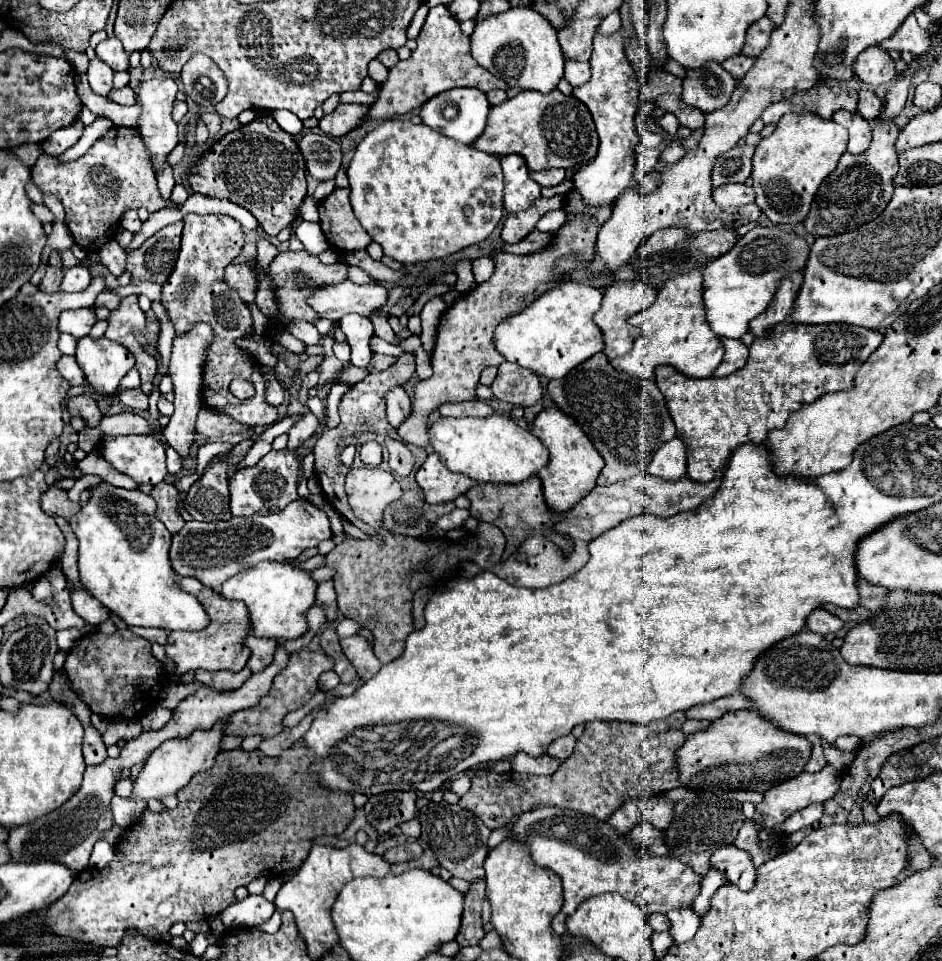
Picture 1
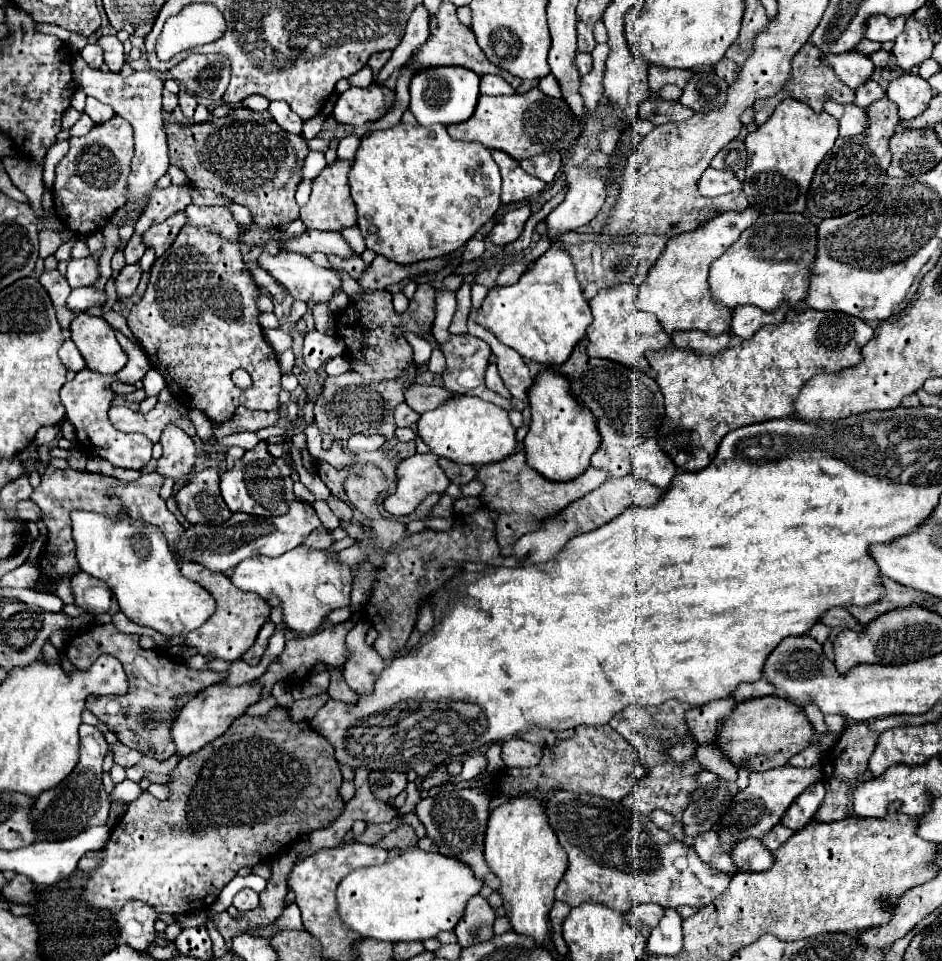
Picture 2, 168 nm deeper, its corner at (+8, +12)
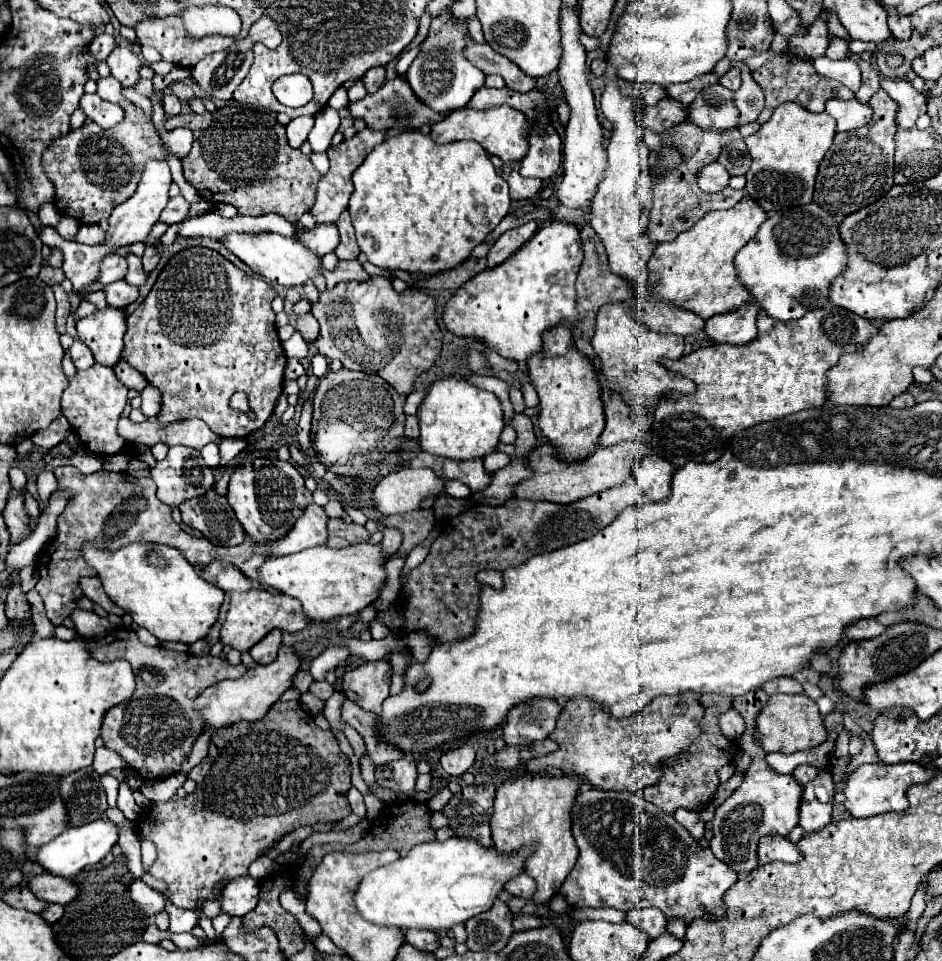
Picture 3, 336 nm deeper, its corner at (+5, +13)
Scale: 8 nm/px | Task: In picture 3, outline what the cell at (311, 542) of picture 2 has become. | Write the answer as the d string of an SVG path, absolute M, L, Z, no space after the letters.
M329 520L329 548L347 548L353 544L363 544L369 542L369 532L365 530L365 526L359 524L347 524L343 520Z

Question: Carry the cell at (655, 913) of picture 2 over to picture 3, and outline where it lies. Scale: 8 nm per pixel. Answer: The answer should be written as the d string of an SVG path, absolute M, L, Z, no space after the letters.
M651 908L629 912L627 922L633 924L635 928L639 928L649 938L657 938L657 936L665 934L665 926L667 926L667 918L663 918L663 912L651 910Z

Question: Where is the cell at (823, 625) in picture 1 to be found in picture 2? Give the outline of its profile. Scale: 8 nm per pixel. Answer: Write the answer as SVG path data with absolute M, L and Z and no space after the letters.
M840 607L828 609L828 611L820 617L820 621L822 621L824 625L828 625L828 627L846 627L846 629L852 629L852 631L864 629L862 625L856 623L856 619L854 619L846 609L840 609Z

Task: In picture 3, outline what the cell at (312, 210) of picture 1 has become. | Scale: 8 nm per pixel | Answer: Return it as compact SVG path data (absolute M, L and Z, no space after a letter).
M325 106L317 116L315 116L315 126L309 134L309 144L313 148L313 152L325 152L331 146L331 138L339 128L339 114L337 110Z

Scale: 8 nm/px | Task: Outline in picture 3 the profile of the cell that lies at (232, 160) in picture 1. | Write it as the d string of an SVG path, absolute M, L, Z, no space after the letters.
M225 106L215 110L213 120L207 128L199 130L199 114L185 114L185 116L173 116L167 118L165 128L191 128L193 130L193 148L187 158L181 160L183 164L183 176L185 180L201 194L201 198L209 202L225 202L237 208L239 216L263 216L269 212L275 212L283 218L287 218L291 224L297 224L299 218L309 212L315 204L315 190L317 182L321 180L321 174L313 168L311 160L301 152L293 150L287 144L285 126L277 122L275 114L255 110L251 106Z

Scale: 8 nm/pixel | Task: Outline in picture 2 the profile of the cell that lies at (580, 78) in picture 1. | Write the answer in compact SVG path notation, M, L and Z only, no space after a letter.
M576 53L576 69L580 71L580 75L586 75L592 69L590 53Z

